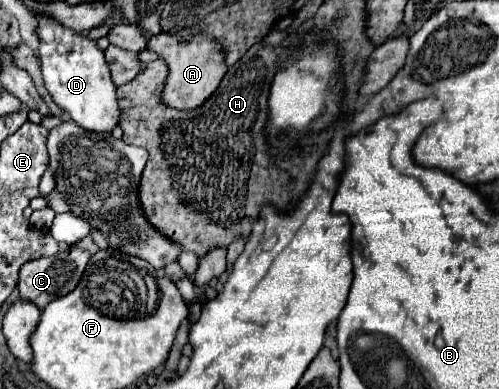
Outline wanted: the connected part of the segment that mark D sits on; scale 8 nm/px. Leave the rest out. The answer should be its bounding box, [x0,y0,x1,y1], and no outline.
[37,16,121,132]

